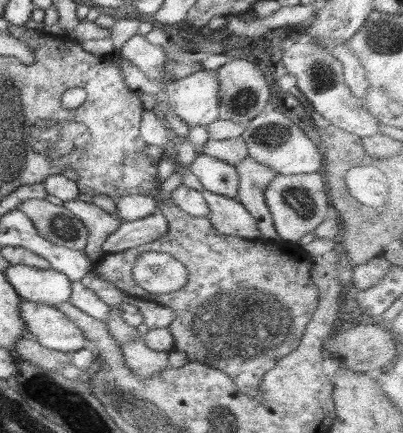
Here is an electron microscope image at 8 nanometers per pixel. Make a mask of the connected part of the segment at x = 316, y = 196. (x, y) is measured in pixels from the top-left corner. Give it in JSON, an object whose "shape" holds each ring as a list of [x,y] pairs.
{"shape":[[[319,172],[274,176],[266,186],[264,195],[279,241],[298,244],[301,237],[314,231],[327,219],[332,210],[326,189],[326,184]]]}

